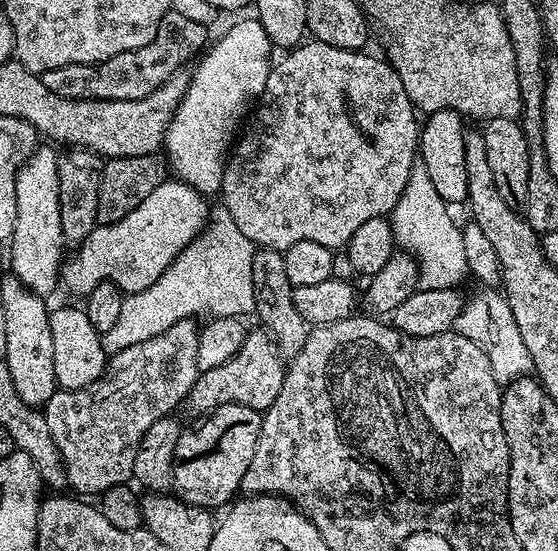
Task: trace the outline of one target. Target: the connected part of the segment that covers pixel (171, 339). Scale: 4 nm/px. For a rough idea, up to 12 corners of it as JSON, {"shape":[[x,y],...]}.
{"shape":[[198,324],[115,353],[59,389],[47,429],[70,488],[132,480],[155,421],[195,385]]}

